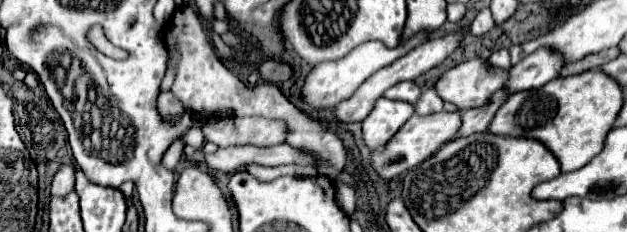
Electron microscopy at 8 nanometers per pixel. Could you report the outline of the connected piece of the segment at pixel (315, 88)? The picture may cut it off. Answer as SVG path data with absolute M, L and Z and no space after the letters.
M422 31L422 33L414 35L412 39L408 39L408 43L404 43L396 49L388 49L388 47L380 45L378 41L362 43L360 47L356 47L352 53L348 53L346 57L342 57L338 61L326 61L326 63L320 63L320 65L312 67L312 71L304 79L304 85L300 89L300 97L302 97L302 101L312 105L314 109L334 109L344 97L350 97L372 73L376 73L378 69L394 63L398 57L406 55L410 49L414 49L416 45L420 45L426 39L428 39L428 33Z

